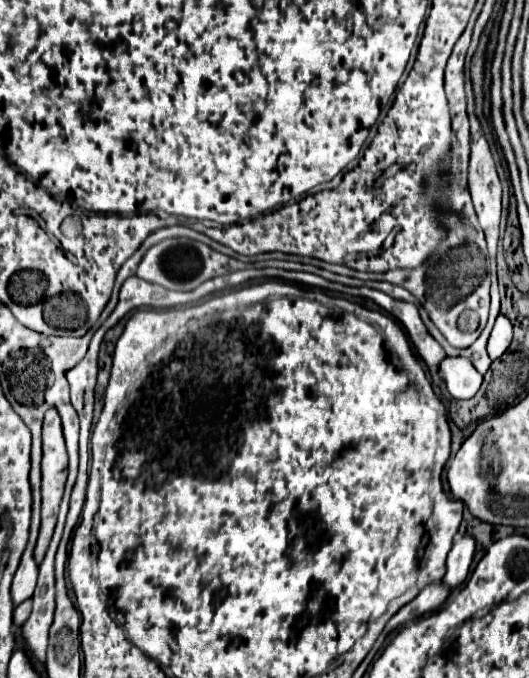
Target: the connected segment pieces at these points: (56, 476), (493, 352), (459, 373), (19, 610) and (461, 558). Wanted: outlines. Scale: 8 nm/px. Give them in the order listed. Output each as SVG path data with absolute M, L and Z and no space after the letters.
M50 408L44 416L44 428L42 428L42 526L40 526L40 536L38 536L38 544L36 544L36 562L40 564L46 548L50 544L54 526L56 526L56 516L58 516L58 506L62 500L62 492L64 492L64 484L66 484L66 476L68 476L68 454L66 454L66 444L64 444L64 434L62 434L62 422L60 422L60 414L56 408Z
M500 314L496 318L494 330L492 330L490 340L488 340L488 354L490 354L490 358L492 360L500 358L508 350L510 342L512 342L512 324L510 324L510 320L506 316Z
M444 358L440 374L454 398L472 398L482 386L482 374L466 358Z
M32 600L22 602L20 606L16 606L16 610L14 610L14 626L22 626L28 620L30 608L32 608Z
M460 536L450 554L448 554L448 560L446 560L446 576L442 578L442 582L446 586L450 586L452 590L458 588L466 576L468 576L468 570L470 570L470 564L474 560L474 550L476 550L476 540L474 536Z

